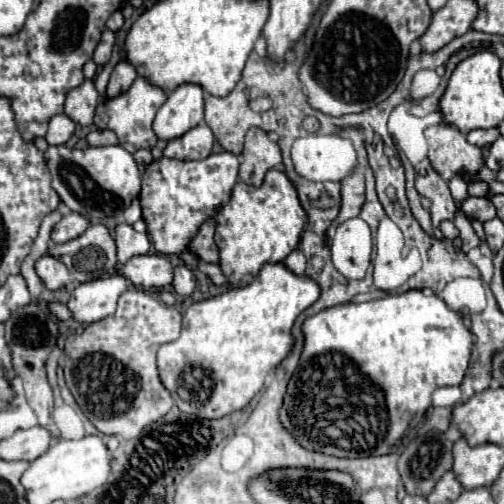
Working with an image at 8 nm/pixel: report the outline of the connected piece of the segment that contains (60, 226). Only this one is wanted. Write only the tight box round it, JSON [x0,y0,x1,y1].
[51,213,89,243]

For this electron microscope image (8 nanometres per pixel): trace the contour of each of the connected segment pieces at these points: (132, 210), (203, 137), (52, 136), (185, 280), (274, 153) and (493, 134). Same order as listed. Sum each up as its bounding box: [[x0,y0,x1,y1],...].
[[123,199,141,225],[163,125,215,161],[45,113,75,145],[173,267,197,297],[239,127,283,187],[467,129,499,147]]

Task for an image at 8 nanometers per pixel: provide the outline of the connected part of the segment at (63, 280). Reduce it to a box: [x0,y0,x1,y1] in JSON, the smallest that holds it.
[35,255,71,291]

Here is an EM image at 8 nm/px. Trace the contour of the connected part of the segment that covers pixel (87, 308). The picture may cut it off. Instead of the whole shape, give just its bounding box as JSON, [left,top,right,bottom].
[67,275,127,323]

